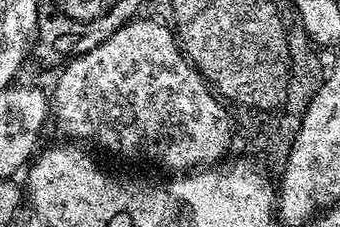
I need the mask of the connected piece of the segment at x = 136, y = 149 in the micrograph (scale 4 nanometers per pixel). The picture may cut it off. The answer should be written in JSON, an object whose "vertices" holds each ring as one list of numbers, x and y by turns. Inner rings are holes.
{"vertices":[[137,17,126,23,124,27,119,28,113,35,107,37,97,48,93,48,85,54,70,58,64,64,61,72,65,72,61,76,56,76,55,84,57,83,57,88,54,89,53,95,51,91,51,107,55,112,55,119,57,115,57,123,61,126,63,134,70,135,73,138,70,140,73,141,86,139,89,143,98,143,103,150,117,155,151,161,161,167,166,167,169,171,173,171,169,173,185,173,190,169,200,169,206,165,214,164,222,158,220,155,228,149,229,142,233,139,233,127,235,131,235,123,231,118,230,108,219,102,218,96,214,94,209,84,202,79,201,72,185,58,174,32,168,26,166,27,161,23,156,23,153,19]]}

